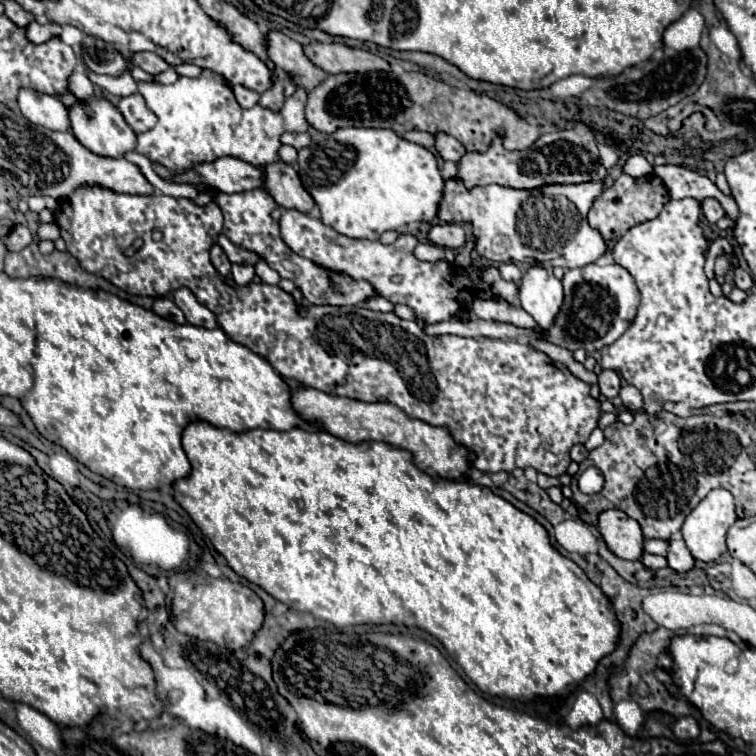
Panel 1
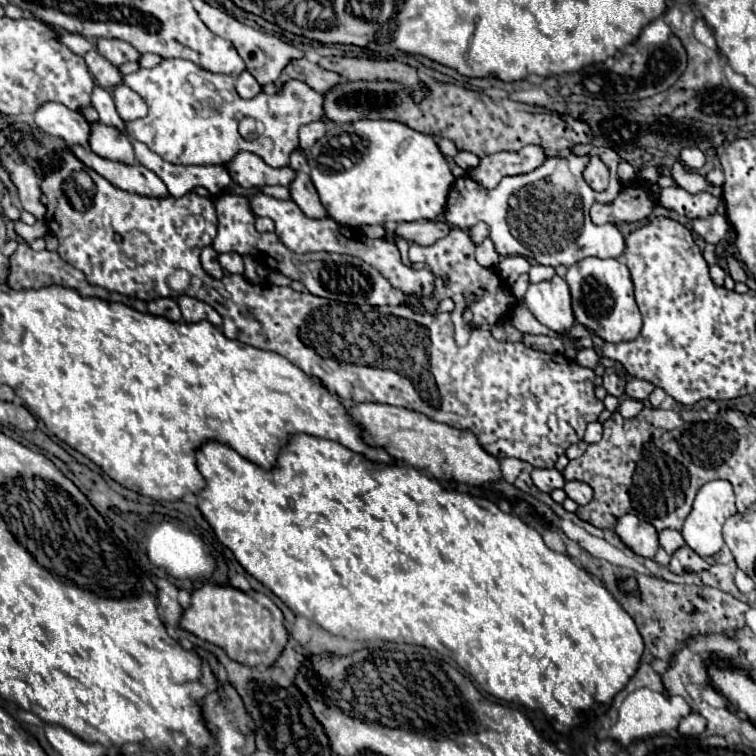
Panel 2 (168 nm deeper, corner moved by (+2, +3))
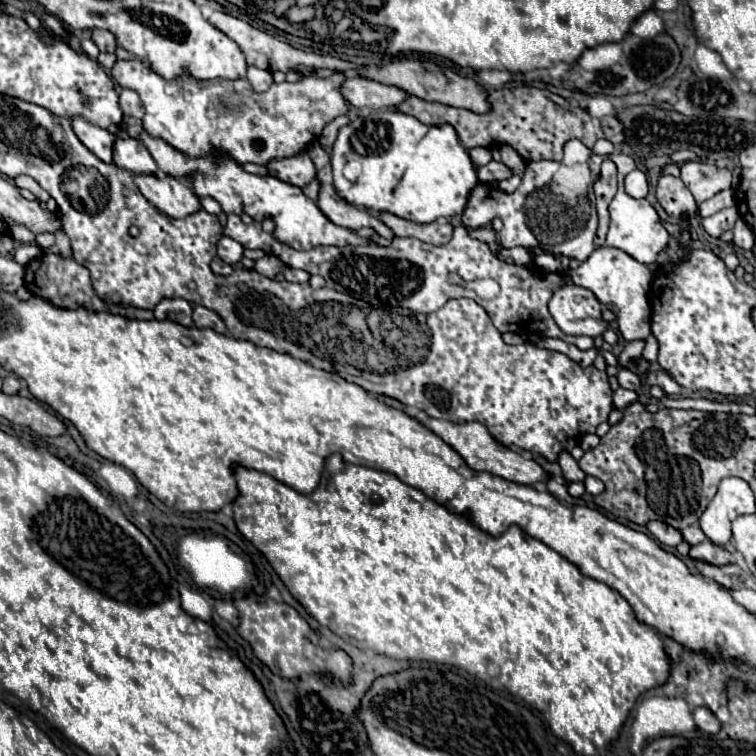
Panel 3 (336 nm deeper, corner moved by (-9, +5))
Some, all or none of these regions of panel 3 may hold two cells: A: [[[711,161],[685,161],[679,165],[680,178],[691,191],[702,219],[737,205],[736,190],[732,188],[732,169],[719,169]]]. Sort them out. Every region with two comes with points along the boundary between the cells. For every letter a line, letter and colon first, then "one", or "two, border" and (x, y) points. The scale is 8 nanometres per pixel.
A: two, border (731, 188), (720, 190), (697, 204)

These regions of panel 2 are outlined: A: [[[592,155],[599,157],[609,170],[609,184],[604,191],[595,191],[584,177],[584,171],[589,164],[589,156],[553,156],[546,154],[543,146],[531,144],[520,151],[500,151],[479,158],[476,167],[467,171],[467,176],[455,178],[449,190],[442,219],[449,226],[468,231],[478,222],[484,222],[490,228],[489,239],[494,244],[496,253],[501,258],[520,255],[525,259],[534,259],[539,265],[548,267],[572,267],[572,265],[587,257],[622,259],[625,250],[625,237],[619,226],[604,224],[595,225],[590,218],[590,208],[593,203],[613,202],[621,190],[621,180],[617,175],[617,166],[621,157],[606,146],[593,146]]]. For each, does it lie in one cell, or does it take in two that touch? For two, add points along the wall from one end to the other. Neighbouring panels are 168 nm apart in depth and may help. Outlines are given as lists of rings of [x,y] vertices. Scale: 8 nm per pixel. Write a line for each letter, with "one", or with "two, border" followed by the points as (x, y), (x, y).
A: two, border (549, 158), (529, 172), (504, 176), (493, 188), (486, 188), (469, 175), (467, 176)

